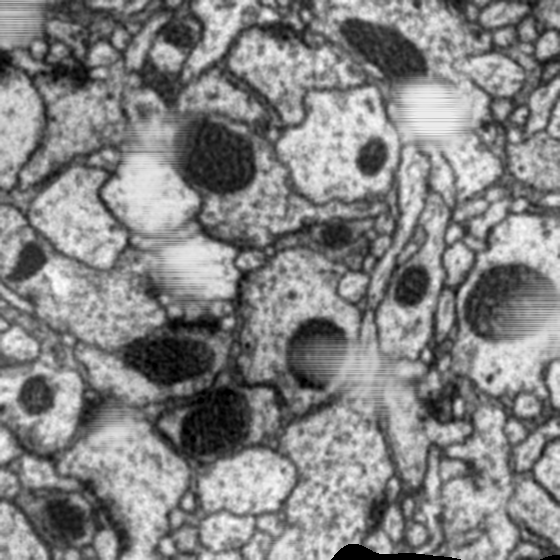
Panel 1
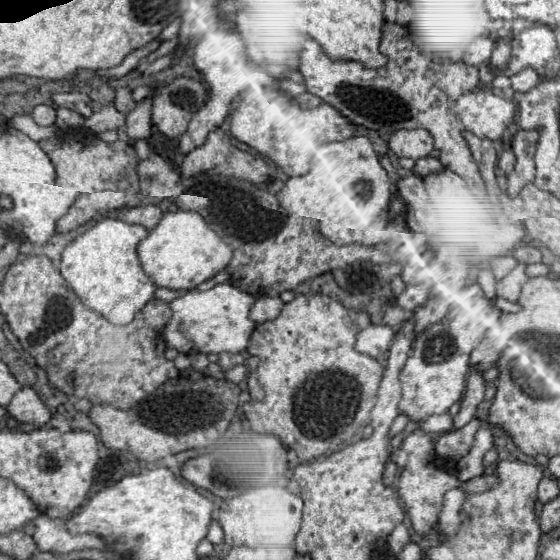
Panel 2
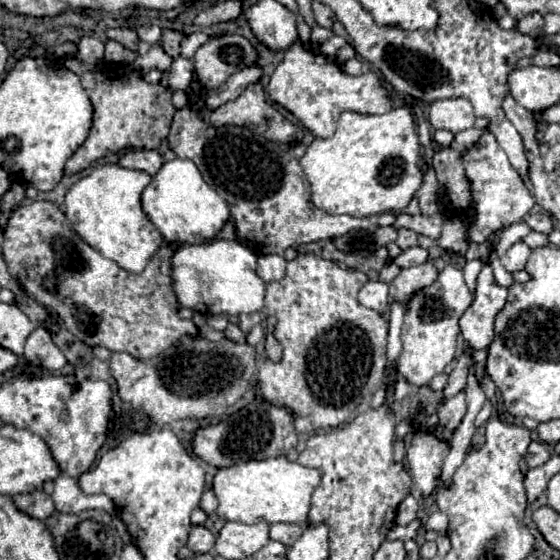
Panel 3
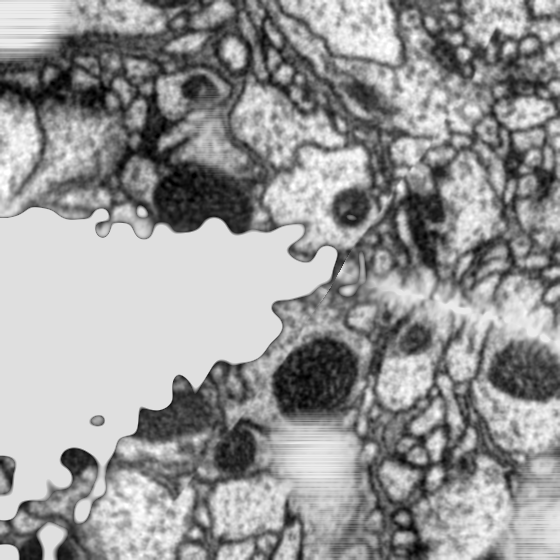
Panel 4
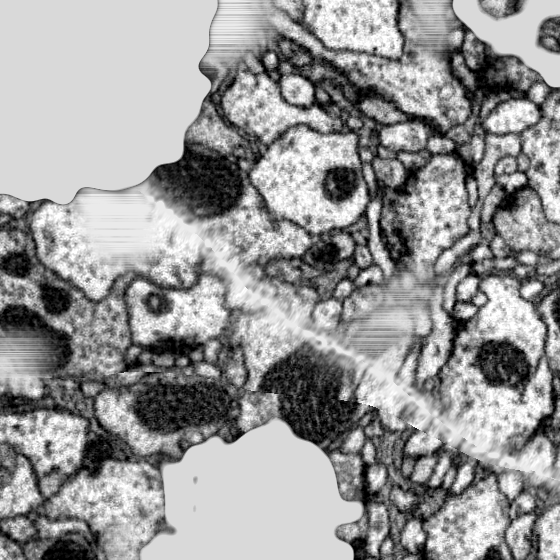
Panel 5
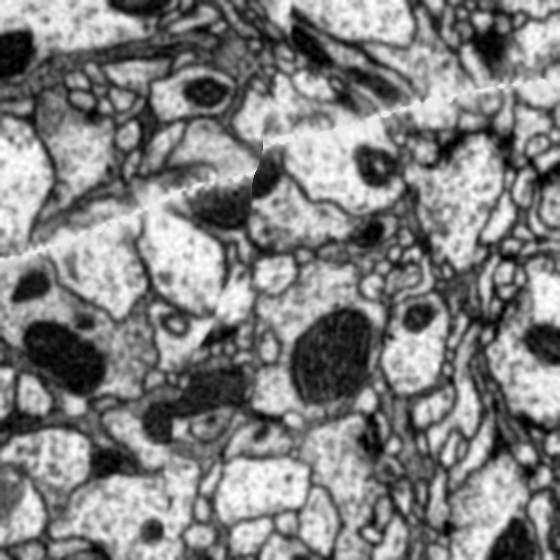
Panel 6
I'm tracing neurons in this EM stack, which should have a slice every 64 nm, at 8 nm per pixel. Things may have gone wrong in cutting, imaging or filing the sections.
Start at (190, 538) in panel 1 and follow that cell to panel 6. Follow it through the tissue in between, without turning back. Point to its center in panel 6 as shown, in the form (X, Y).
(199, 537)

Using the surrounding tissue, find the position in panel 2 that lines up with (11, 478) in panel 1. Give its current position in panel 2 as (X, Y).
(24, 539)

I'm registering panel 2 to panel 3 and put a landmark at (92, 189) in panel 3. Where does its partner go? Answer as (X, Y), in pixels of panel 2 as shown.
(90, 241)

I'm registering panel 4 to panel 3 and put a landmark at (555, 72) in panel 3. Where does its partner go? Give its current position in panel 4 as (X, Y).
(533, 99)

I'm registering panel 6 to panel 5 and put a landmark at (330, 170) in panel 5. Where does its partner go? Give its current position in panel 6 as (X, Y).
(368, 156)

